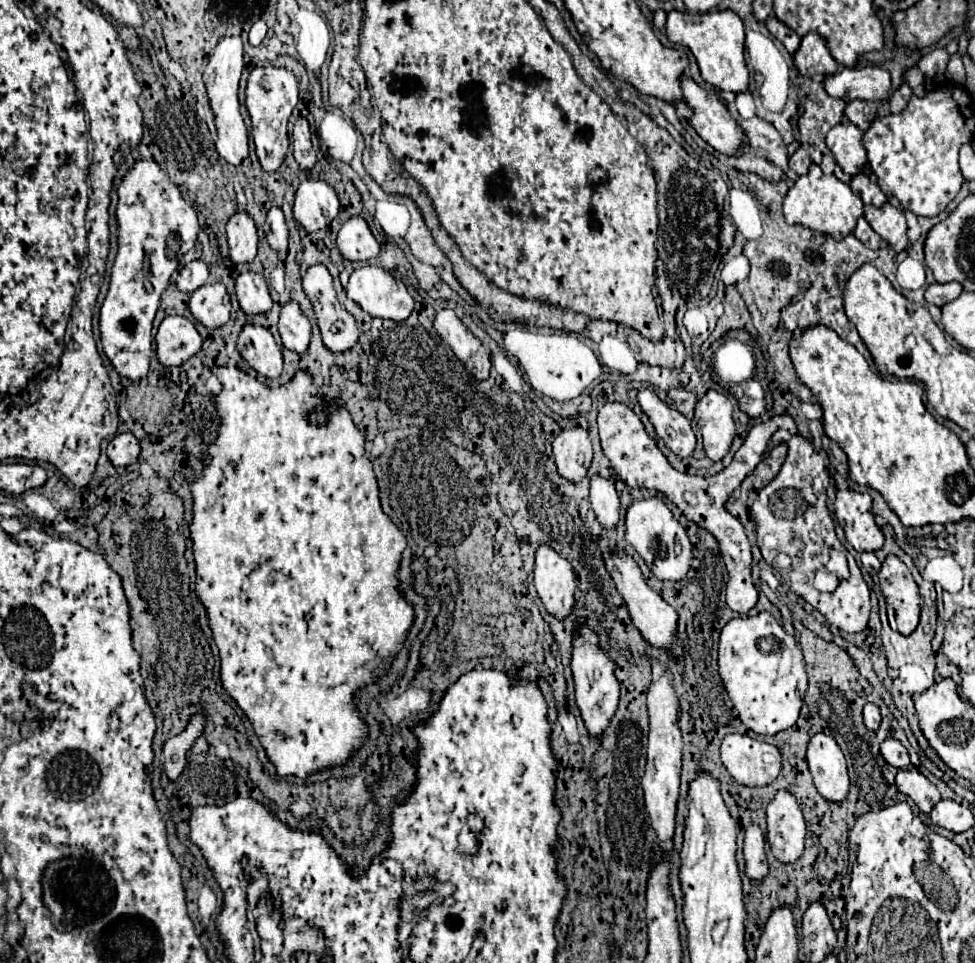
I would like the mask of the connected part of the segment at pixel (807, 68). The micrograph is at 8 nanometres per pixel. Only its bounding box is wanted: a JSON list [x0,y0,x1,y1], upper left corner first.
[793,33,839,75]

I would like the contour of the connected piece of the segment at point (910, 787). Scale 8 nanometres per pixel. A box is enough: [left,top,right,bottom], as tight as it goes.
[897,769,941,813]

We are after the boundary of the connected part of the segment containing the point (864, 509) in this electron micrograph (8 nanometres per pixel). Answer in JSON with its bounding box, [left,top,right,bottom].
[835,491,883,553]

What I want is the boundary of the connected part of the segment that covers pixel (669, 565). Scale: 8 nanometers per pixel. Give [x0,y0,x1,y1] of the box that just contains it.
[625,497,691,581]

